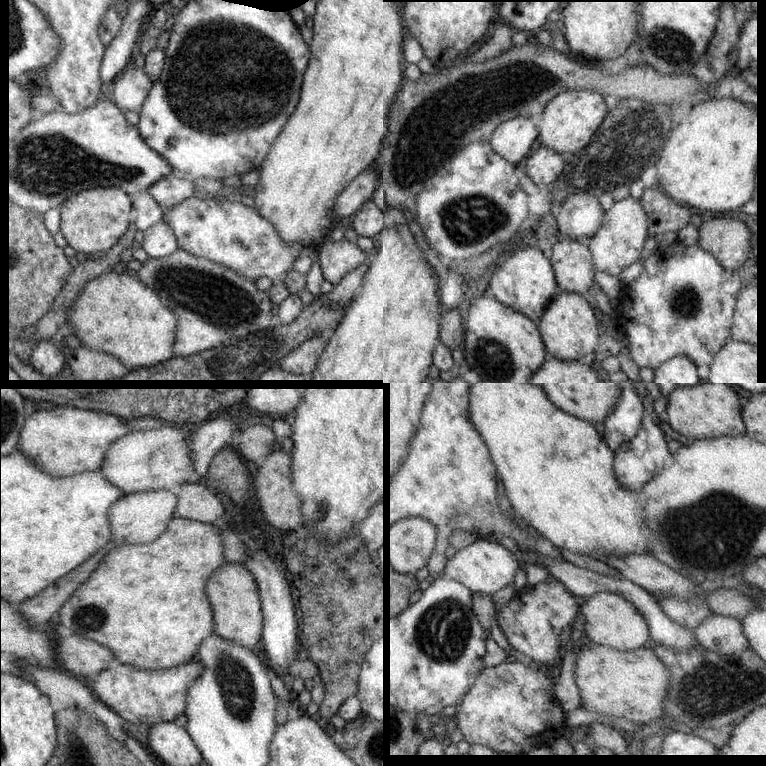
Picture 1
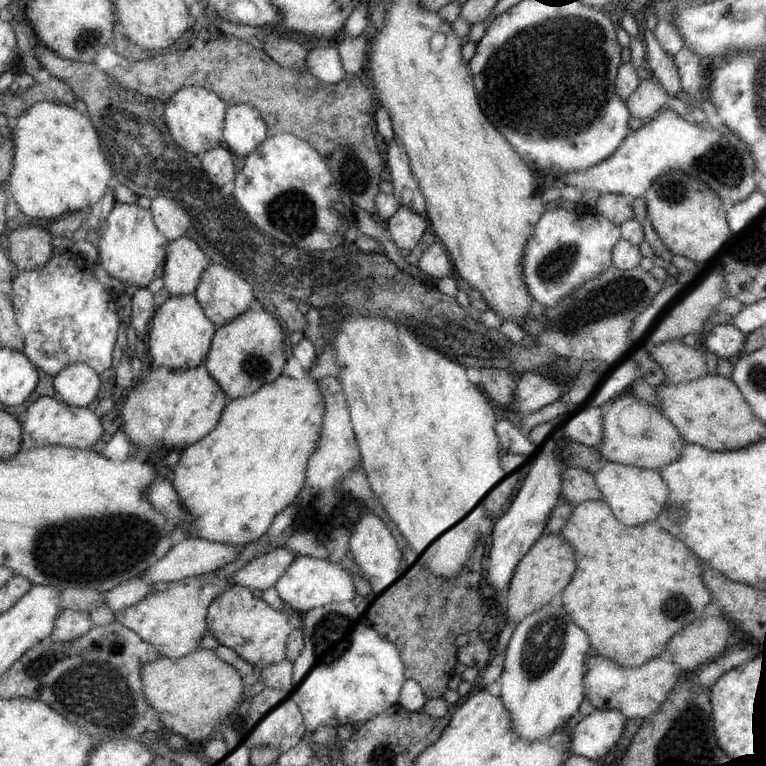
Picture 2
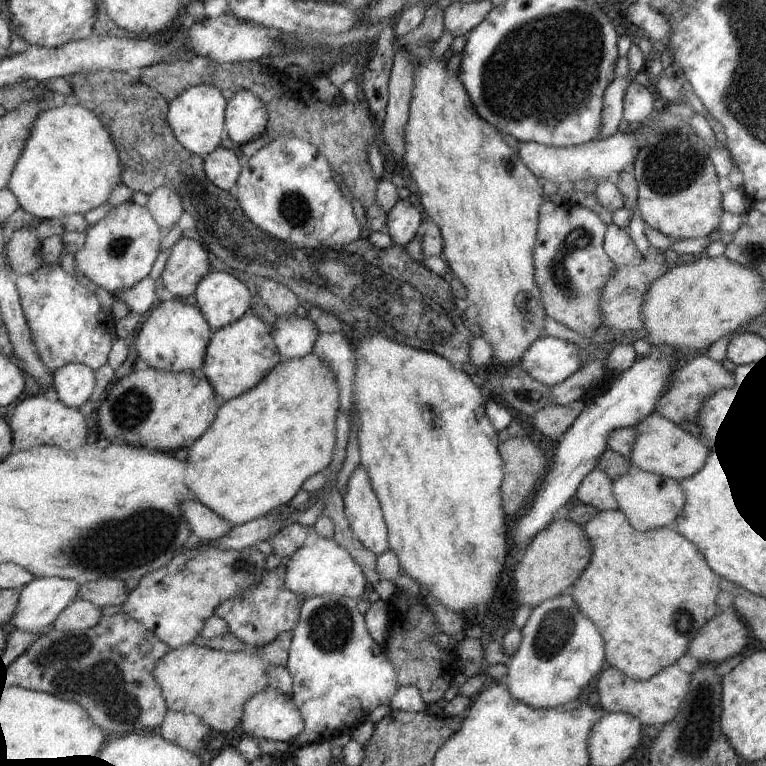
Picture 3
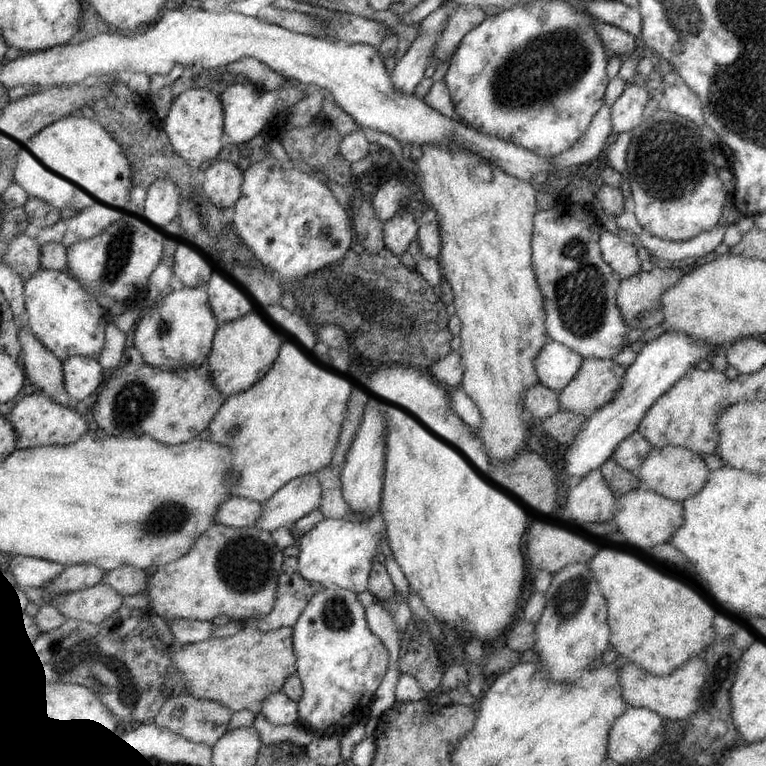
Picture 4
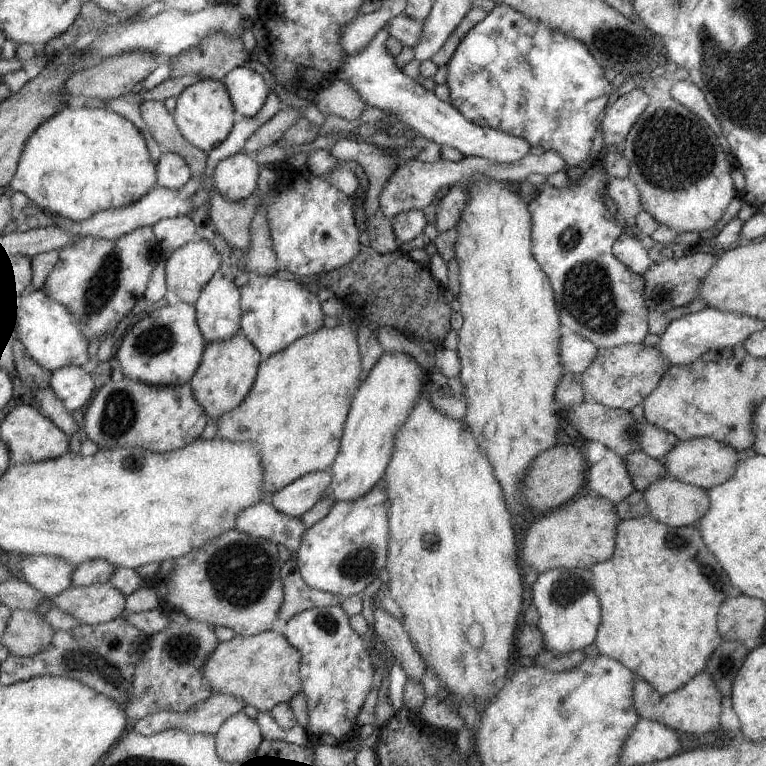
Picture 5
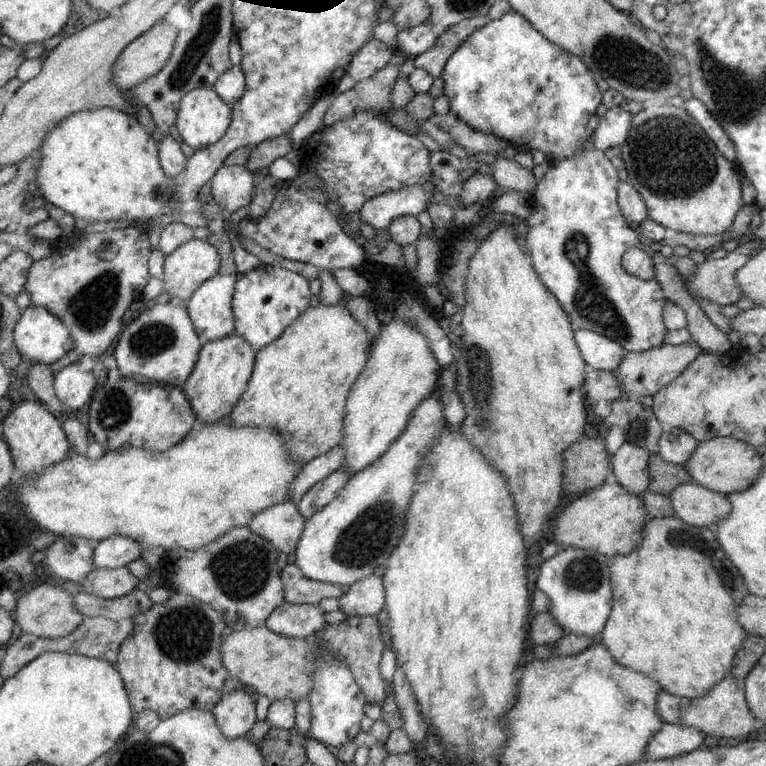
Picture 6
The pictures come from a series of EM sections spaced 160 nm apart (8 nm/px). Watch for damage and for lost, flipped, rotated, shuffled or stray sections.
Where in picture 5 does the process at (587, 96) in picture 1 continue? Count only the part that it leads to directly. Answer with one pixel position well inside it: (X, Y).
(205, 114)

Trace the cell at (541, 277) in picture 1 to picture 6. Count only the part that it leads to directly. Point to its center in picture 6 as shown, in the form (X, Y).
(212, 308)

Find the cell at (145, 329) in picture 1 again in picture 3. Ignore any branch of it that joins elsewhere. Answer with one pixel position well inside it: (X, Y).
(689, 307)

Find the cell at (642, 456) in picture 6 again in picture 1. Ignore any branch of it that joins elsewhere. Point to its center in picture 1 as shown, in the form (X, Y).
(196, 501)

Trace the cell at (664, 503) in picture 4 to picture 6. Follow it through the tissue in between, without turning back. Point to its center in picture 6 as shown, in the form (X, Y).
(691, 503)

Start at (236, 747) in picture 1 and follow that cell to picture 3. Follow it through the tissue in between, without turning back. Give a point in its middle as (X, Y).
(561, 650)

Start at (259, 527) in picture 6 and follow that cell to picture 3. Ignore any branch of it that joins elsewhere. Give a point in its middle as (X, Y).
(207, 525)

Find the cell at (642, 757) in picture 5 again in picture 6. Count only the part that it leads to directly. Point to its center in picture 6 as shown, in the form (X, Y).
(671, 740)

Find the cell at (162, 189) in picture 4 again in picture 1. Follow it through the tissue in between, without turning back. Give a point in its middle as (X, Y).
(580, 216)

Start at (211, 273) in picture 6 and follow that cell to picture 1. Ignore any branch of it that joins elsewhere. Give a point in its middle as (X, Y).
(571, 265)

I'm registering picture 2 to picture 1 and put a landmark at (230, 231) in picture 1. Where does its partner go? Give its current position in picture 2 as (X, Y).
(556, 245)

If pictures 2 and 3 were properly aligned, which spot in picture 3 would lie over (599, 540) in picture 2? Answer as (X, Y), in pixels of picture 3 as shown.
(605, 546)

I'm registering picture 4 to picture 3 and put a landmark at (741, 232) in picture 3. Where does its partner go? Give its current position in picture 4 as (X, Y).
(737, 238)

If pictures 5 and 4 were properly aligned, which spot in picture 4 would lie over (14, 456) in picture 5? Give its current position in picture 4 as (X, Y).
(19, 449)

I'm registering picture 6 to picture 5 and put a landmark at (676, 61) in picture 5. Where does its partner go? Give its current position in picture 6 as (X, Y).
(673, 72)

